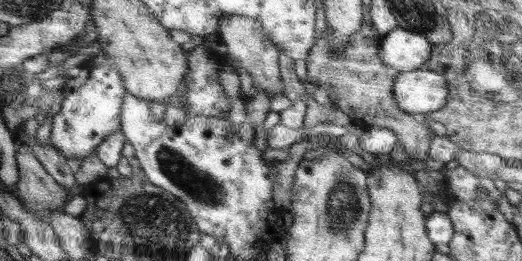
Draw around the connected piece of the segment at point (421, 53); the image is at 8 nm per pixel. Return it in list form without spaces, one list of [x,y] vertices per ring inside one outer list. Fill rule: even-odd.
[[[397,27],[384,35],[378,56],[384,64],[405,73],[424,66],[432,46],[424,35]]]

